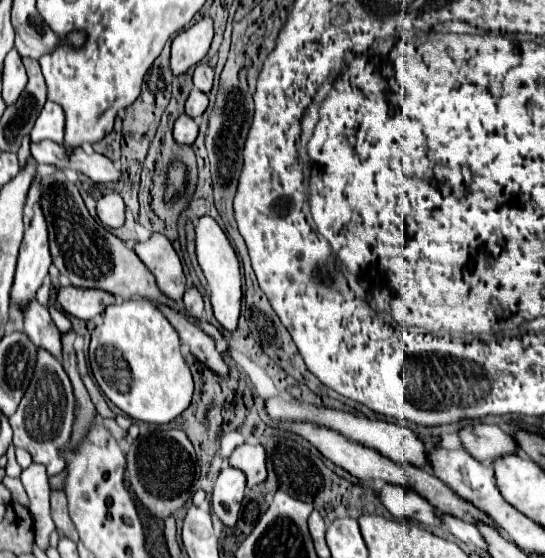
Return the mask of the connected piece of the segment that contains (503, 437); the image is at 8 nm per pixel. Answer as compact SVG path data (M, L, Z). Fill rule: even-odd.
M466 424L458 438L462 446L480 462L492 462L500 456L516 452L516 442L510 434L494 424Z

